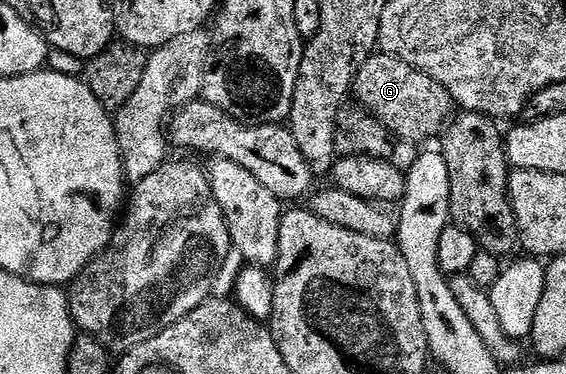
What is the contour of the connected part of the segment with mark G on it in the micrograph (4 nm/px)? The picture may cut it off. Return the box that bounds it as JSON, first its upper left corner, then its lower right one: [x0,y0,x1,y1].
[353,56,453,142]

